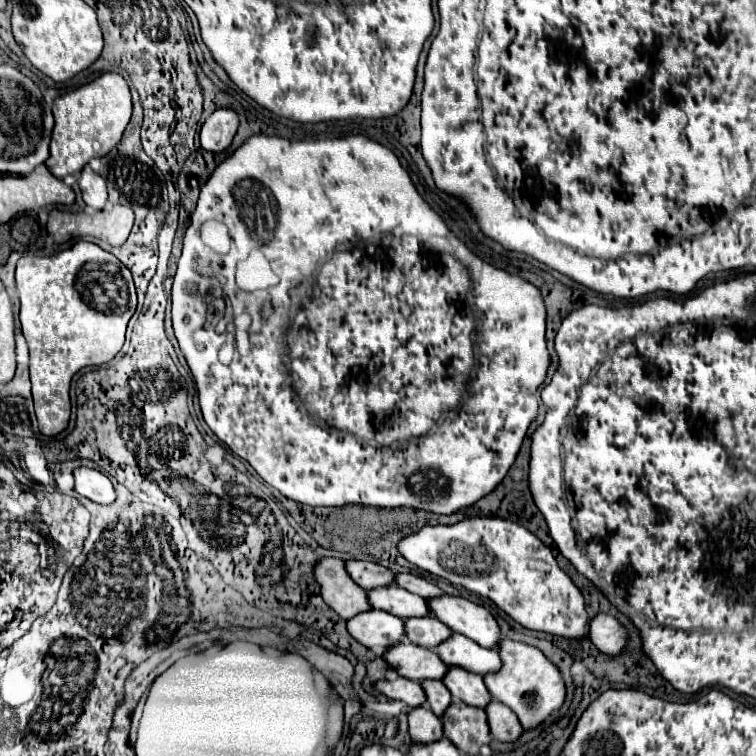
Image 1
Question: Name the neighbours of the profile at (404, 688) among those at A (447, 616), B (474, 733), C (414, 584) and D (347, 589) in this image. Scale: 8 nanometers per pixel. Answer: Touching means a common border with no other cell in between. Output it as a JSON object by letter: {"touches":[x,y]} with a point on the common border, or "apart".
{"A":"apart","B":"apart","C":"apart","D":"apart"}

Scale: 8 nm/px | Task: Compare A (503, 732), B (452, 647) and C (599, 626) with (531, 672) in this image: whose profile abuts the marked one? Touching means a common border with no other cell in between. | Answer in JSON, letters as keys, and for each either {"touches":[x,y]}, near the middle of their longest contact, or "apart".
{"A":{"touches":[511,709]},"B":{"touches":[500,660]},"C":"apart"}

